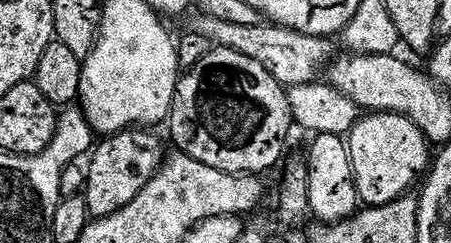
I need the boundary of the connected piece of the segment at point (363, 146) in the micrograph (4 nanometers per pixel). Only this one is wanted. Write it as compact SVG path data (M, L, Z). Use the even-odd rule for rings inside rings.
M370 111L352 125L351 131L349 152L355 158L351 162L354 179L358 191L369 190L372 205L386 206L430 171L431 142L425 131L404 112Z

